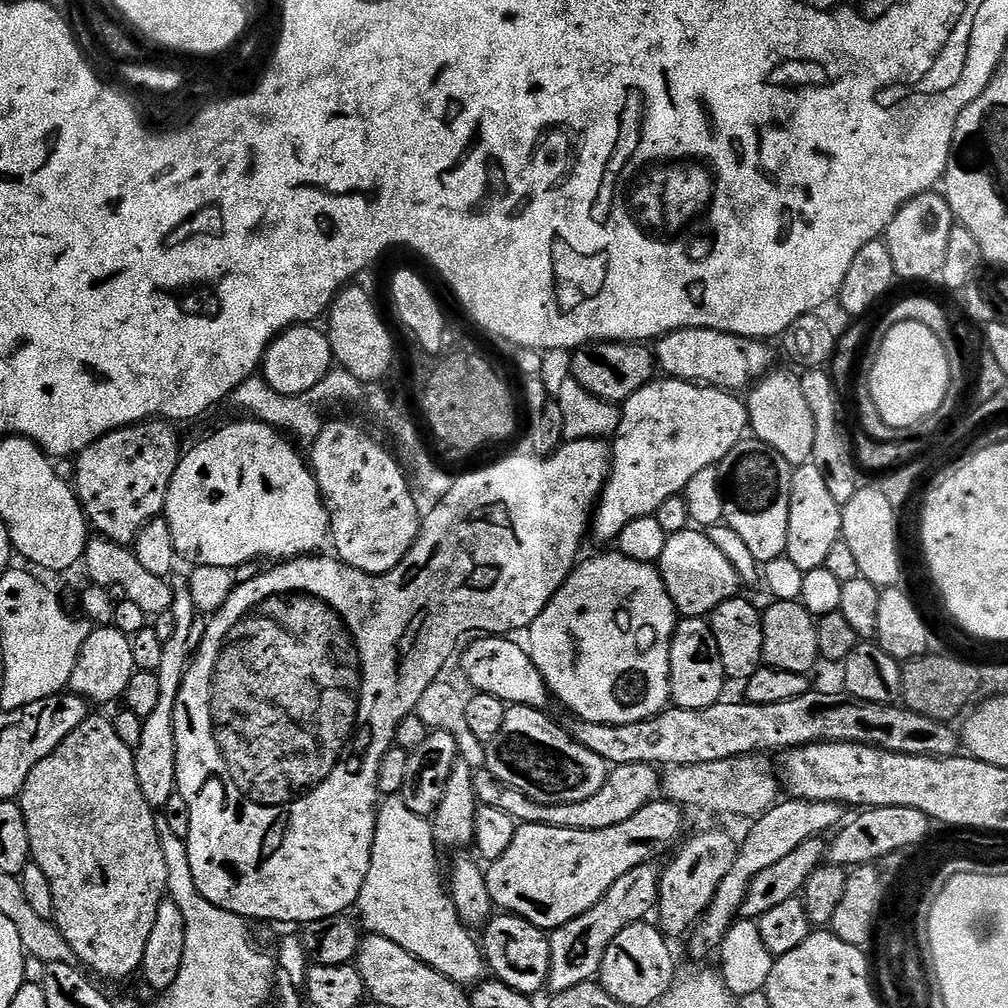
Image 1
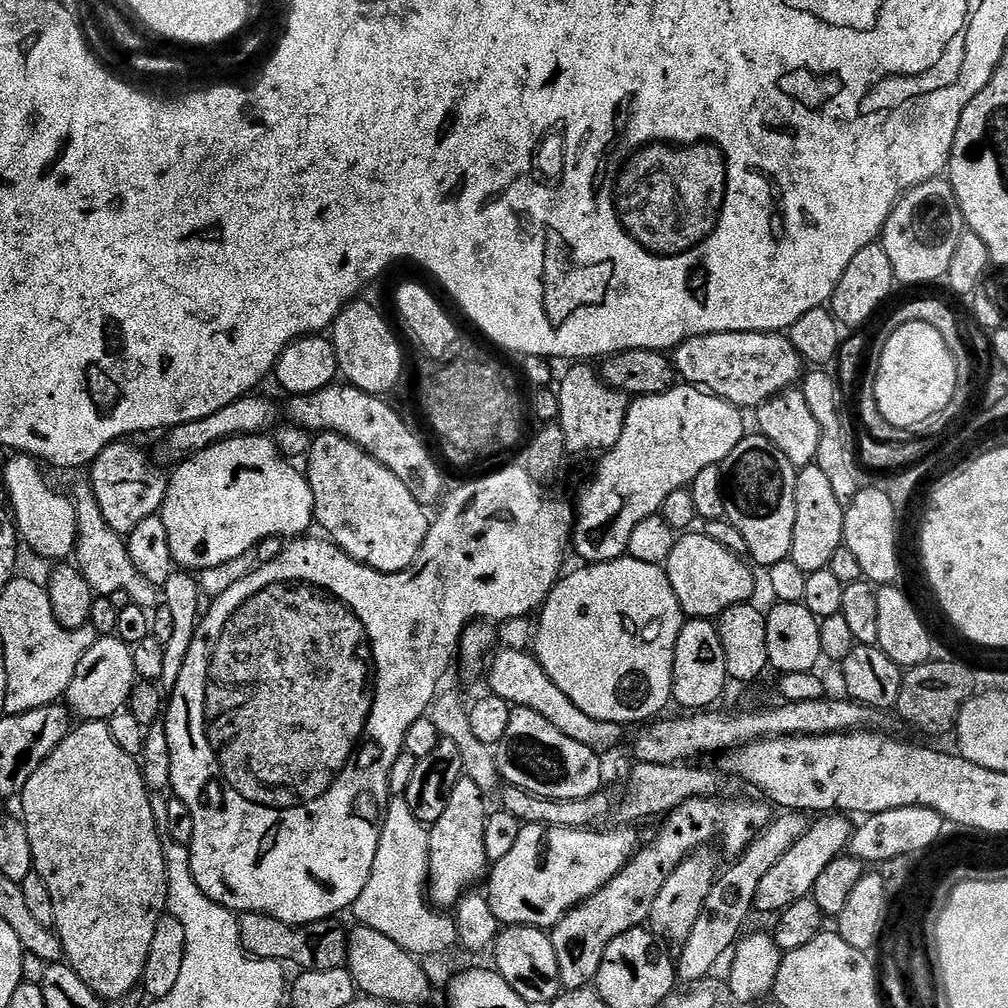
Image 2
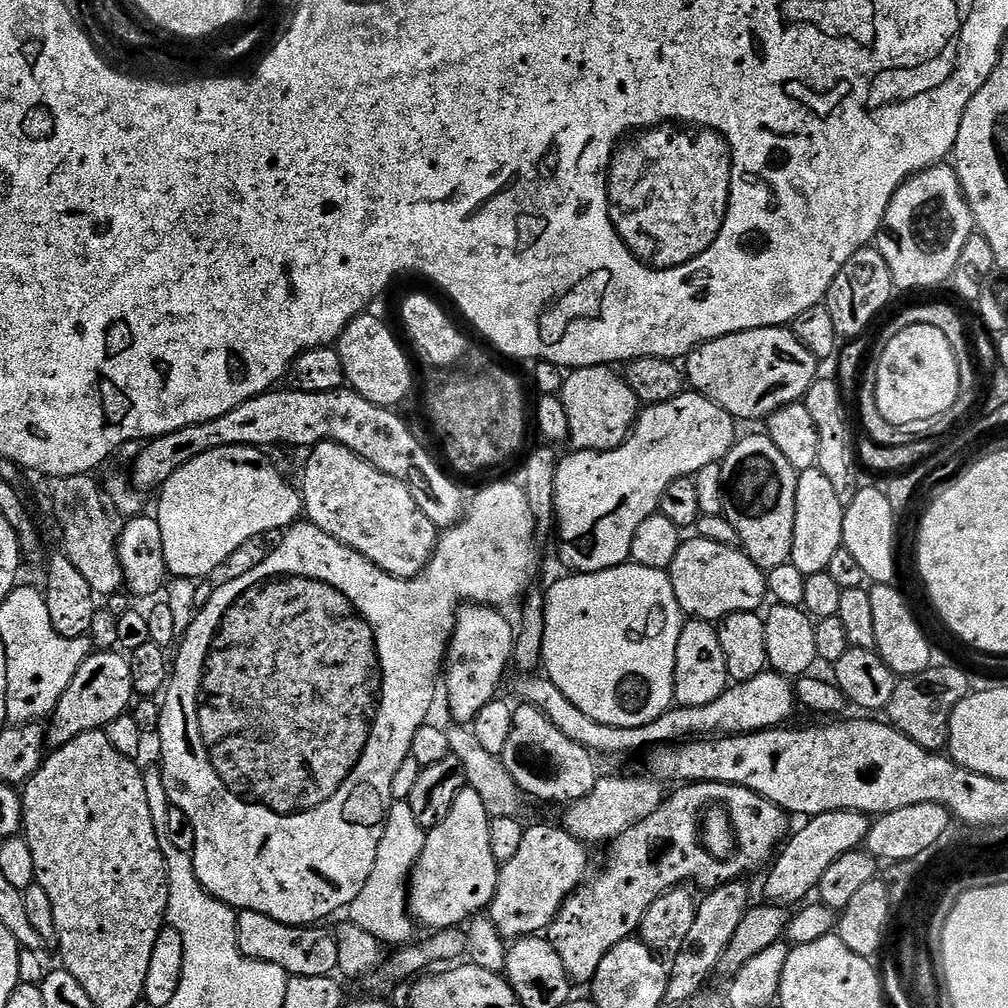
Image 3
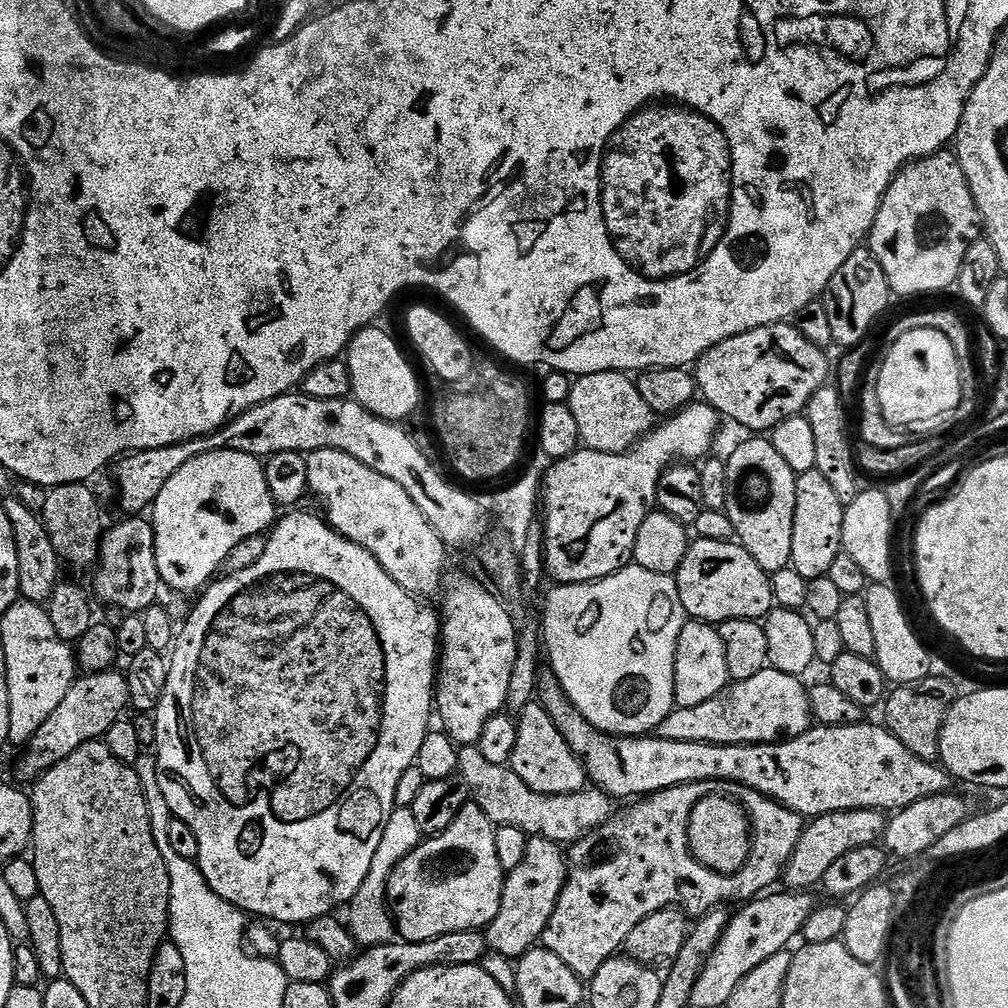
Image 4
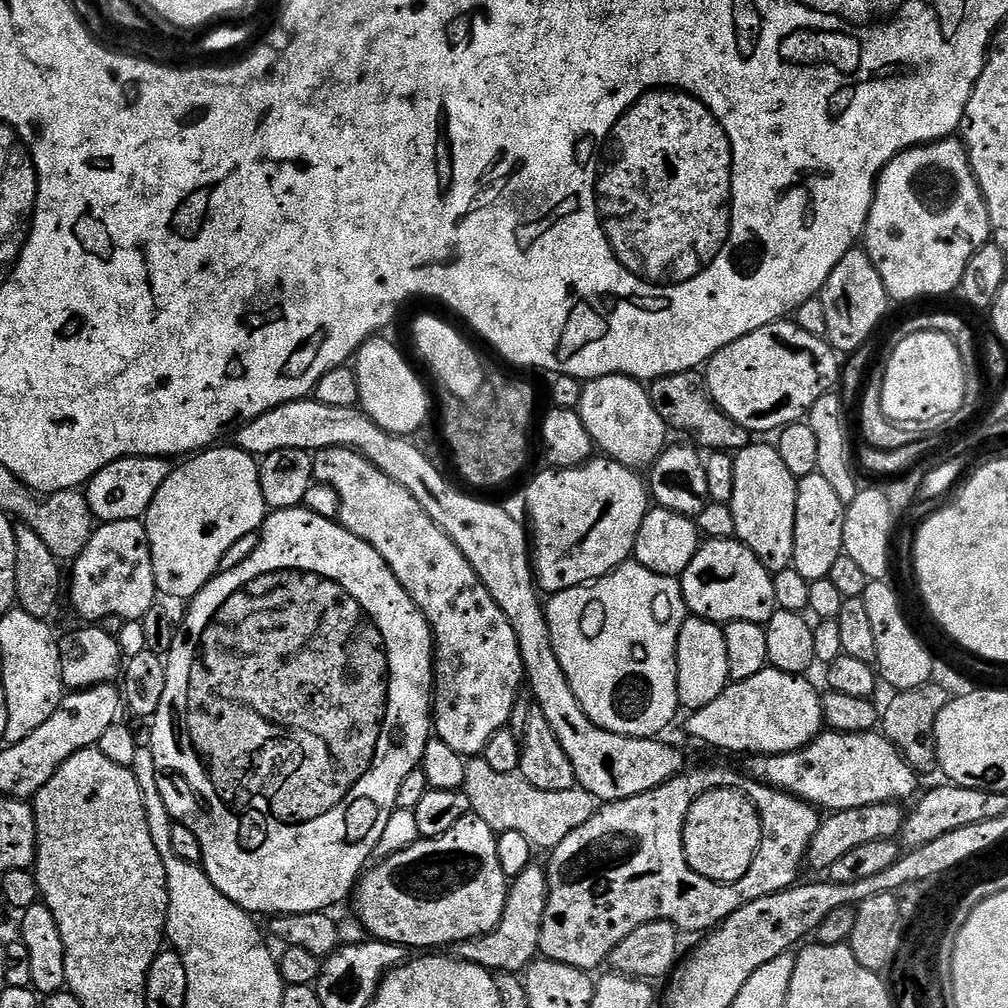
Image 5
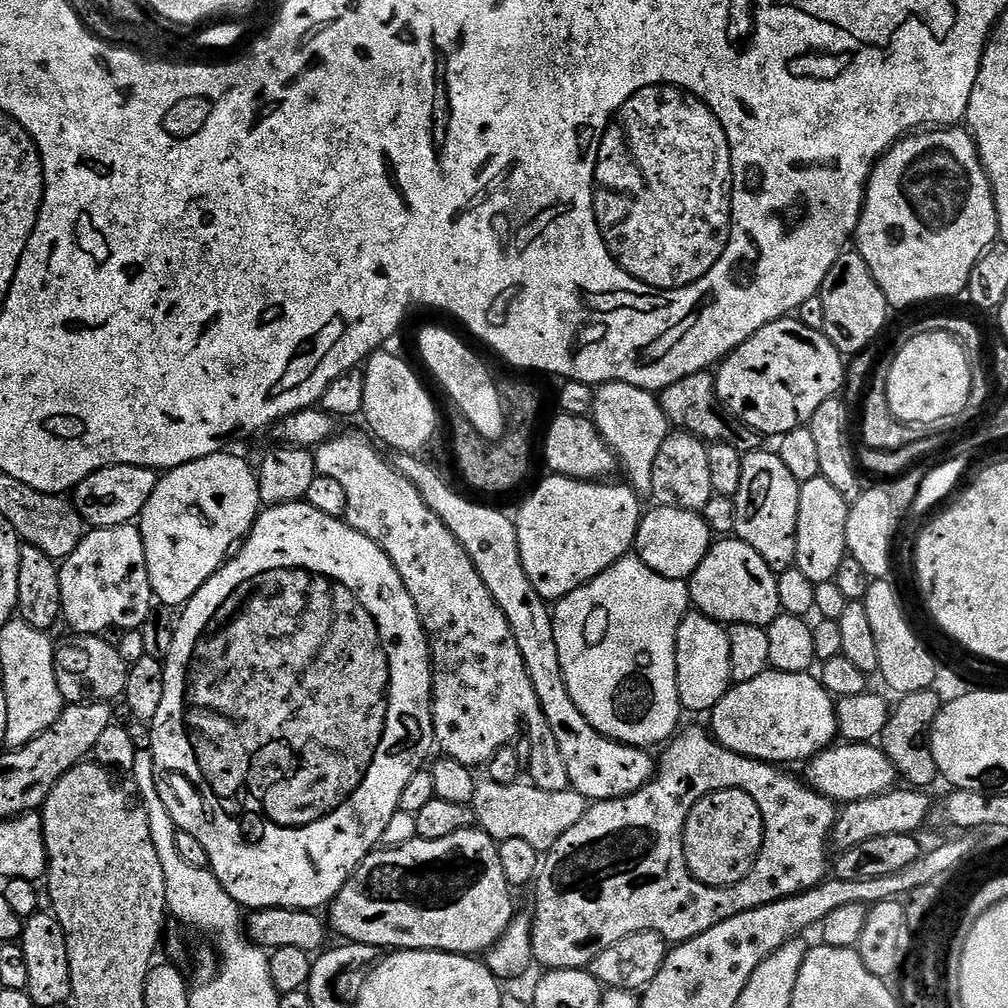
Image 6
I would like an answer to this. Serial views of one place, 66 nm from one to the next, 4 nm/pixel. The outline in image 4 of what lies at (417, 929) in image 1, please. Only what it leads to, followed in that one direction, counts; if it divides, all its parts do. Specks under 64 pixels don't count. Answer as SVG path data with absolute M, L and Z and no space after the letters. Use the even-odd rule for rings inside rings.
M395 808L390 814L390 822L386 822L386 830L382 830L382 842L378 842L378 851L374 854L374 862L370 862L370 874L366 874L366 882L362 882L358 894L354 894L352 901L346 905L348 933L355 938L357 945L373 948L376 944L391 944L397 935L387 901L388 875L396 863L406 858L406 854L413 852L420 843L422 837L411 808Z

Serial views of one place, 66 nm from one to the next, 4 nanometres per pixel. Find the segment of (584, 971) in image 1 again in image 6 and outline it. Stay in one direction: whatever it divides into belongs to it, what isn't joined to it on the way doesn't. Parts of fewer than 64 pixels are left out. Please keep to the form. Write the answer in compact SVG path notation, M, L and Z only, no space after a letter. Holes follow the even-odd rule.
M707 727L686 728L663 749L663 751L665 750L664 757L659 757L656 774L649 784L642 786L634 794L623 796L617 800L595 801L589 807L588 812L582 814L582 822L577 822L576 825L570 826L570 830L566 830L566 834L562 834L562 838L558 838L556 845L543 857L540 865L540 874L534 881L534 889L536 888L536 912L533 911L531 913L532 954L535 963L539 967L541 964L541 969L587 969L591 965L592 959L598 954L602 954L602 950L610 950L610 946L614 946L614 942L622 942L622 938L630 938L630 934L638 934L639 932L657 932L658 934L662 934L664 940L671 942L673 945L682 944L685 940L698 938L698 934L706 934L706 930L710 930L714 926L718 926L722 922L734 918L734 914L742 914L746 910L754 910L758 906L773 904L779 900L785 900L787 896L797 896L800 892L808 892L810 889L824 883L826 877L829 875L830 860L828 864L828 852L830 853L832 827L838 813L837 805L833 801L827 800L821 792L816 792L813 788L809 788L803 779L797 778L795 780L788 773L791 771L785 770L783 767L774 764L765 764L762 760L751 760L749 756L743 756L737 752L726 750L717 742L715 736L712 735ZM723 788L741 788L754 798L764 819L764 841L762 842L761 852L754 862L753 870L745 880L731 888L712 888L710 885L704 885L702 882L696 880L692 876L692 872L688 869L687 860L684 857L684 827L687 824L687 816L694 809L695 803L704 795L708 795L712 791L722 790Z

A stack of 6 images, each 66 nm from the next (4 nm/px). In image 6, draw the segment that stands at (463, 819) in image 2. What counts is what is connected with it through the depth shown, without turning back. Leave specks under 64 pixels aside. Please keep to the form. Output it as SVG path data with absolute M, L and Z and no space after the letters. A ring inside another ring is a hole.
M477 826L475 828L467 828L466 830L458 830L458 834L450 834L447 838L434 838L433 840L417 838L408 840L405 844L384 846L379 850L369 852L368 857L352 871L352 877L348 879L346 886L342 886L340 893L332 899L330 905L332 924L330 920L330 928L335 935L336 932L340 935L339 939L341 941L354 944L369 944L381 950L413 948L414 950L453 952L459 956L475 957L477 954L487 953L488 949L494 947L506 934L509 926L511 926L514 915L512 895L514 895L514 889L512 885L506 882L506 874L502 870L502 858L500 857L497 841L493 840L490 834L486 834L483 828Z

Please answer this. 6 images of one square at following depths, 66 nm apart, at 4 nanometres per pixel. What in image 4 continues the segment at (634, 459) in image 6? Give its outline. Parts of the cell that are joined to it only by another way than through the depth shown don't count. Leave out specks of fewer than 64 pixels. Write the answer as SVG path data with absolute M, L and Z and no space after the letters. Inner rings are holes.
M599 371L598 374L577 377L573 381L567 406L578 426L579 441L593 452L628 452L656 424L656 415L638 393L635 381L623 372Z

